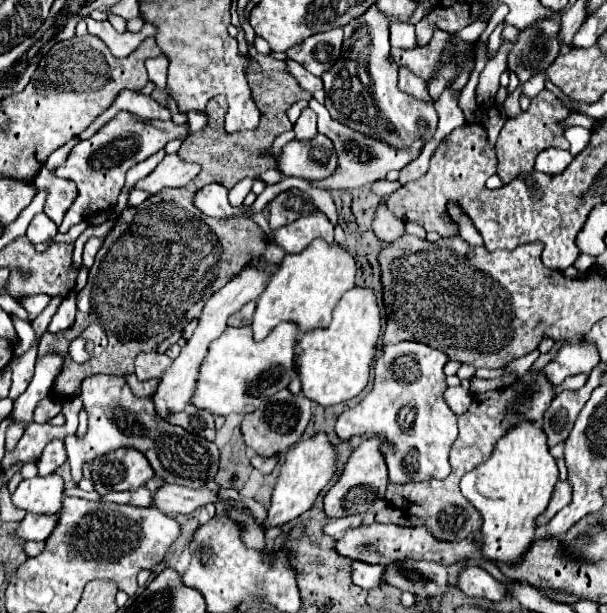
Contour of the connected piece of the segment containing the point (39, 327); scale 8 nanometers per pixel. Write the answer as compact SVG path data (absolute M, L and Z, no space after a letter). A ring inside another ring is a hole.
M61 296L52 297L50 304L34 319L32 325L38 338L41 338L42 334L47 331L48 325L62 300Z

